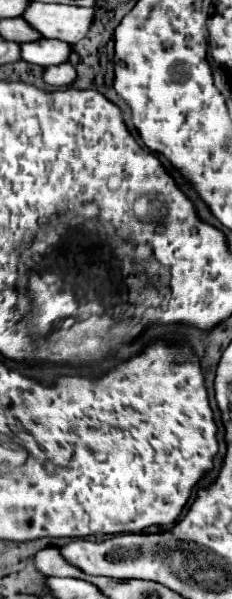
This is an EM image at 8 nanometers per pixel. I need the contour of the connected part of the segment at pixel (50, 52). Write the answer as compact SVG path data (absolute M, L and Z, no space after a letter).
M38 39L32 43L20 45L20 57L40 67L60 65L68 61L68 55L70 55L70 45L64 41L56 41L56 39Z

